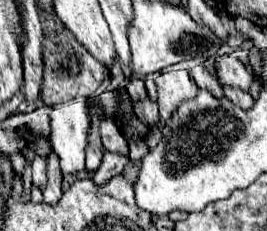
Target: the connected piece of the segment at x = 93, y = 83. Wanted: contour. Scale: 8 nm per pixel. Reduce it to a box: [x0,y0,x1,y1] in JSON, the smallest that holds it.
[41,30,109,104]

